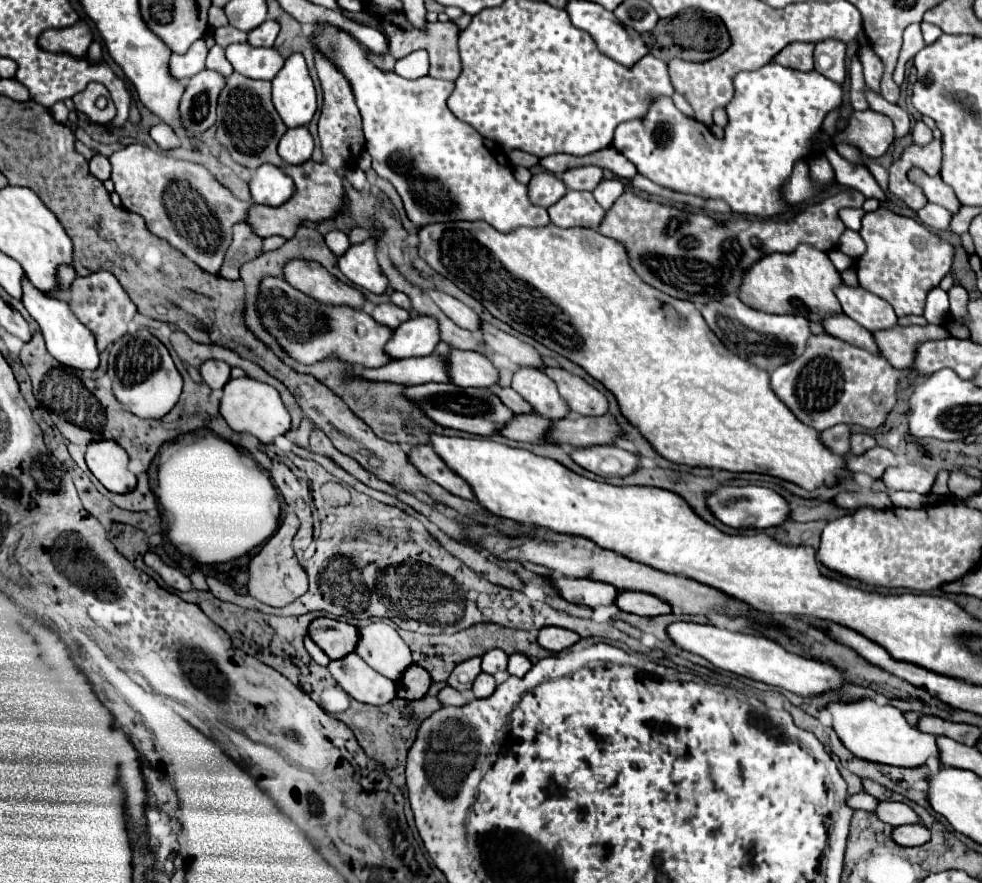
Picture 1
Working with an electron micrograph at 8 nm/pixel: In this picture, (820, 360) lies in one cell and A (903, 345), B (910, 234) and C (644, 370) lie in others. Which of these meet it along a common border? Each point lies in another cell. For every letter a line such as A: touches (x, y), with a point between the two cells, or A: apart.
A: touches (889, 363)
B: apart
C: touches (787, 406)

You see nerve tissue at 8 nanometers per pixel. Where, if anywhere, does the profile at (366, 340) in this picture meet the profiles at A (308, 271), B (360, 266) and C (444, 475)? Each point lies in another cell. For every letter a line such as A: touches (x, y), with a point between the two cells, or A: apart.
A: touches (319, 300)
B: apart
C: apart

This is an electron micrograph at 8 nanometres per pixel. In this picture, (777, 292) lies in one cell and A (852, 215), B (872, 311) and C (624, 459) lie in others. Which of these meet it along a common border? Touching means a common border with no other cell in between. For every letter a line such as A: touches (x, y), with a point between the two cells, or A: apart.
A: apart
B: touches (838, 299)
C: apart

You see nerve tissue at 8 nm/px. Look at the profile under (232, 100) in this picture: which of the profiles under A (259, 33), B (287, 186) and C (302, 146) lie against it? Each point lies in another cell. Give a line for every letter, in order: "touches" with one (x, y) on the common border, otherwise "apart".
A: apart
B: touches (266, 163)
C: touches (277, 147)

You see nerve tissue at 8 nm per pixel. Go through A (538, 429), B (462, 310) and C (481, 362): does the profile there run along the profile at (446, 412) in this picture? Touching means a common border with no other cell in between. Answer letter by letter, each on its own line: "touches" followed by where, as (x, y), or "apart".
A: touches (505, 423)
B: apart
C: touches (469, 386)

